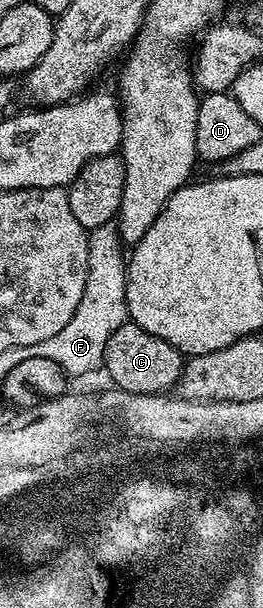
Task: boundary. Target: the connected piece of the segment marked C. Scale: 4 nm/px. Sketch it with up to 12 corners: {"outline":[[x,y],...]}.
{"outline":[[126,322],[105,344],[103,368],[122,392],[176,385],[183,354]]}

